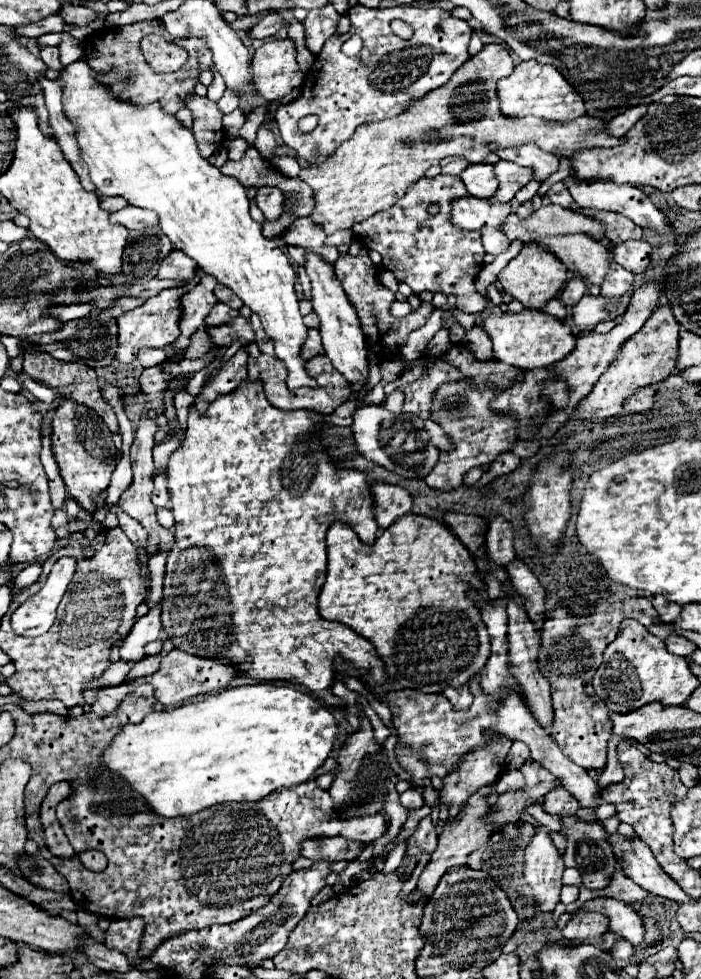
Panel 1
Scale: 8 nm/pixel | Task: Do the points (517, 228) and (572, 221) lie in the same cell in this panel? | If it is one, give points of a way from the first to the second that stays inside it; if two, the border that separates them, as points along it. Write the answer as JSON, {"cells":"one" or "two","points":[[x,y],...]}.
{"cells":"one","points":[[544,225]]}

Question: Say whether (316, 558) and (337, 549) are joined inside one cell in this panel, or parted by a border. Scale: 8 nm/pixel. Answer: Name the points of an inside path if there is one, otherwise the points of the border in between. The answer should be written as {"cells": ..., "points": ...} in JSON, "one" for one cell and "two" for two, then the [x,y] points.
{"cells":"two","points":[[335,522],[328,528],[325,537],[327,546],[327,572],[326,581],[323,585]]}

